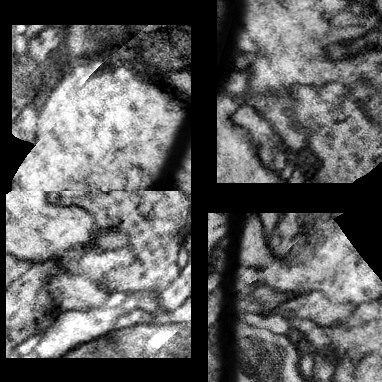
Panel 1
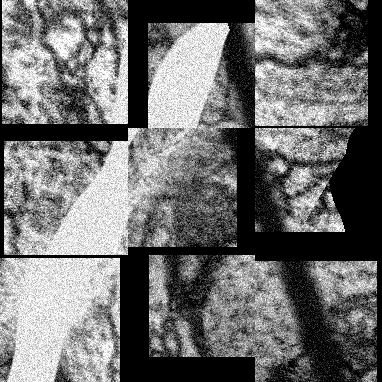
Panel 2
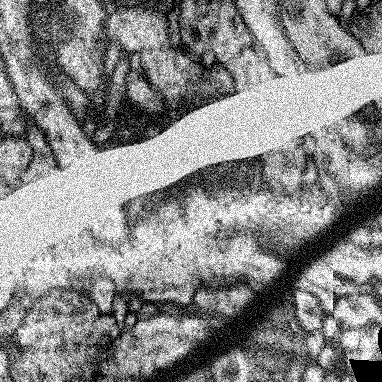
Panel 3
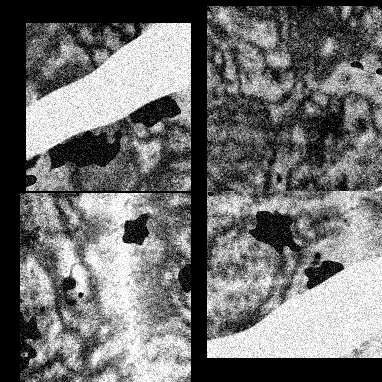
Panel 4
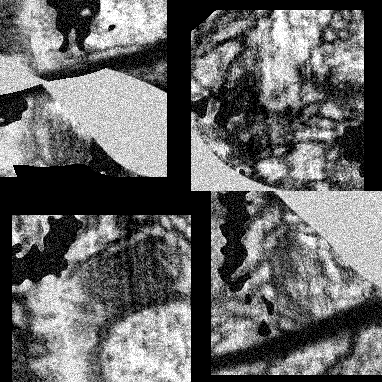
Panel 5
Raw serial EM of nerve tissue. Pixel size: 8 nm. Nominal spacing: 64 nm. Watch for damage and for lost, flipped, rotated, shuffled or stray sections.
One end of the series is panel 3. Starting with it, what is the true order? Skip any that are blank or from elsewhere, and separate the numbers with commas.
3, 5, 4, 1, 2

